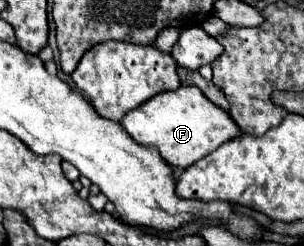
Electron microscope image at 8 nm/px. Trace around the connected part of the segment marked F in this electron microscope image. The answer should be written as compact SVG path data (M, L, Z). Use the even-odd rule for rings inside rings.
M180 86L174 92L160 92L128 112L120 124L138 144L156 146L160 156L176 168L188 168L214 152L220 144L240 136L240 128L234 124L228 112L212 104L196 86Z

